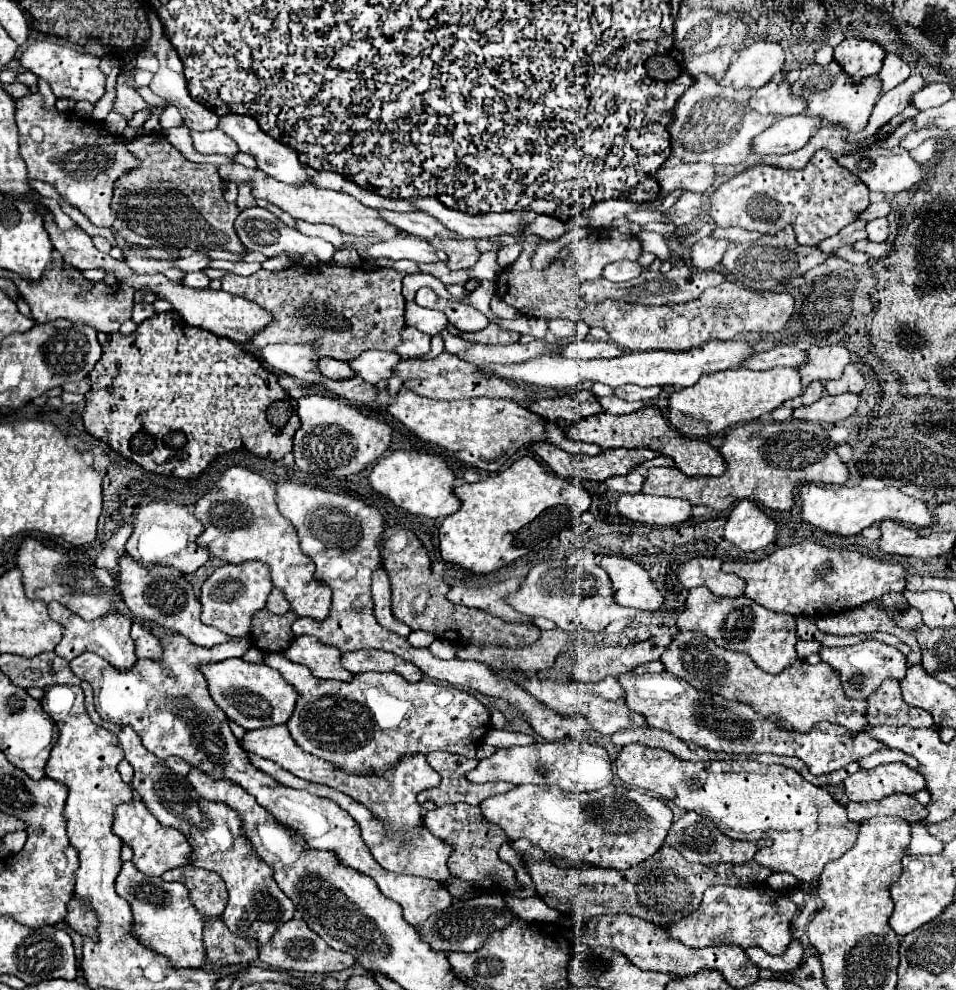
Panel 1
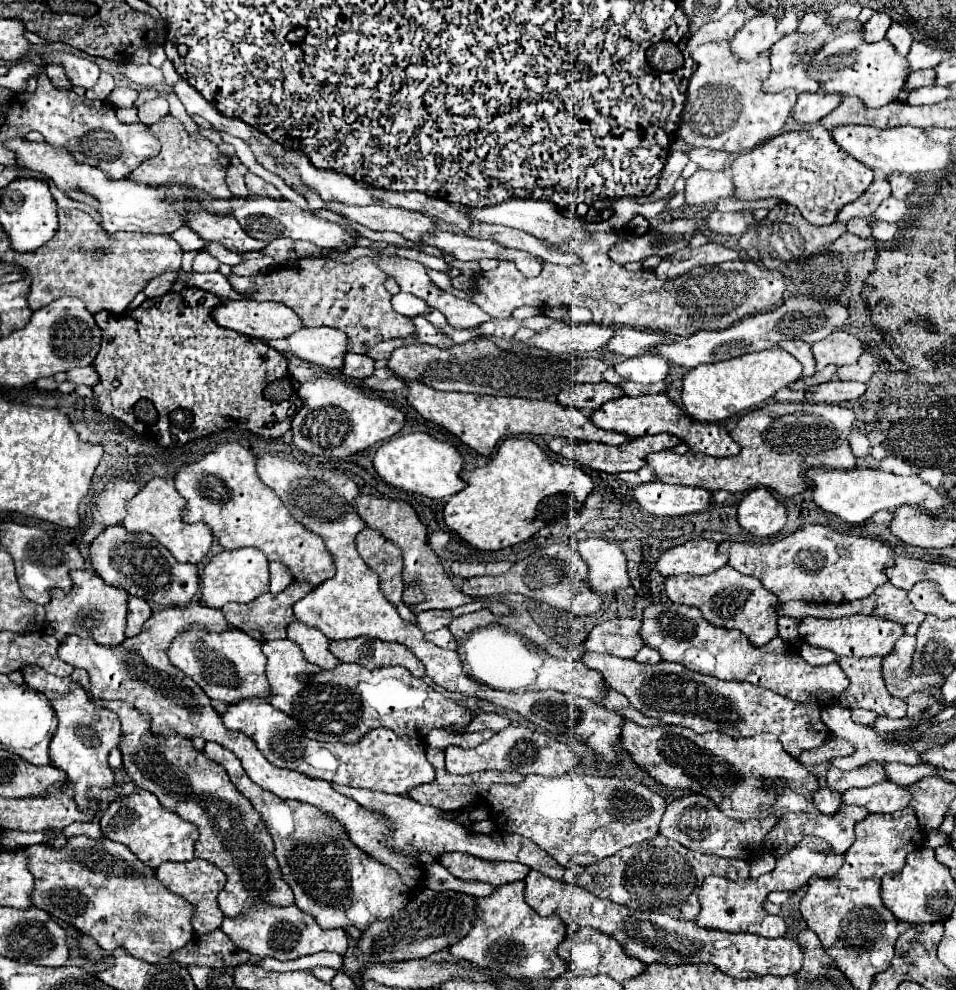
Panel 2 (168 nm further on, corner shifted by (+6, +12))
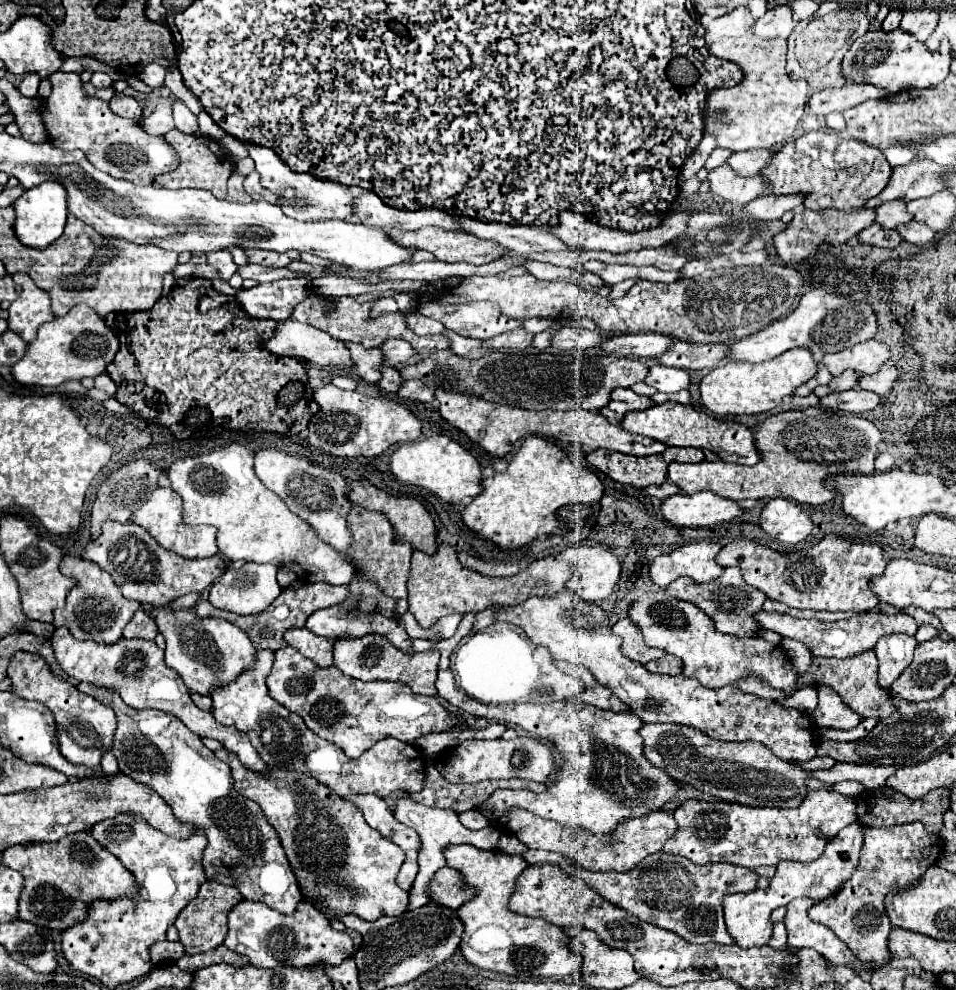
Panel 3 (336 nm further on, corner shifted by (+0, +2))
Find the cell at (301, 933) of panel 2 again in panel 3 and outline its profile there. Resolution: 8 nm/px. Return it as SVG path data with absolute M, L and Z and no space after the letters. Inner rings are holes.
M241 901L229 911L229 933L223 945L239 955L247 955L251 965L263 969L275 969L279 965L309 967L315 963L341 965L343 959L353 955L351 937L335 931L327 917L307 901L301 901L293 915L283 915L265 903Z

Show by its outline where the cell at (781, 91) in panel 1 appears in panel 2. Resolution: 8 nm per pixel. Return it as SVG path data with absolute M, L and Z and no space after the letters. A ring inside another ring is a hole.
M827 5L827 9L823 11L813 11L813 13L807 13L799 27L795 31L791 31L789 35L785 35L783 39L777 41L777 45L773 45L771 49L771 77L763 83L763 89L769 91L769 93L777 93L777 91L783 91L783 89L789 89L793 87L797 93L803 93L803 91L819 91L819 83L815 79L811 79L807 75L807 67L811 63L811 57L817 53L817 49L829 41L833 35L835 35L835 27L827 23L827 17L829 17L829 11L833 9L833 5Z

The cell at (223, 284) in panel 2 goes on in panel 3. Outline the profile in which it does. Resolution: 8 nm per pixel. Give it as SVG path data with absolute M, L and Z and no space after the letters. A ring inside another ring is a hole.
M279 279L259 283L251 289L239 289L235 293L235 301L251 315L259 319L289 319L291 307L307 297L313 285L309 279Z

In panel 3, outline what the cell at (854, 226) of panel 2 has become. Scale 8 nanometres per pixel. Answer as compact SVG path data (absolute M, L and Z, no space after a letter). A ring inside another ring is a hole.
M889 201L875 209L875 223L883 229L895 229L899 223L907 223L911 217L905 213L905 201Z

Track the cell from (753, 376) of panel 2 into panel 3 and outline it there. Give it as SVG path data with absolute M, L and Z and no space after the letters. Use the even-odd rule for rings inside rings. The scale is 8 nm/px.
M791 349L765 363L725 363L701 381L701 403L703 407L719 417L739 417L771 411L781 405L785 395L791 395L799 385L807 383L817 373L817 363L807 349Z

